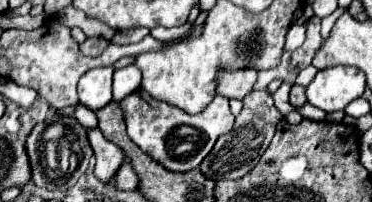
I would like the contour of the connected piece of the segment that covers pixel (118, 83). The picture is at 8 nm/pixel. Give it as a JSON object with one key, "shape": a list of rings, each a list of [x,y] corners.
{"shape":[[[127,65],[123,69],[115,69],[113,77],[113,99],[121,101],[125,95],[131,95],[141,87],[141,71],[135,65]]]}

